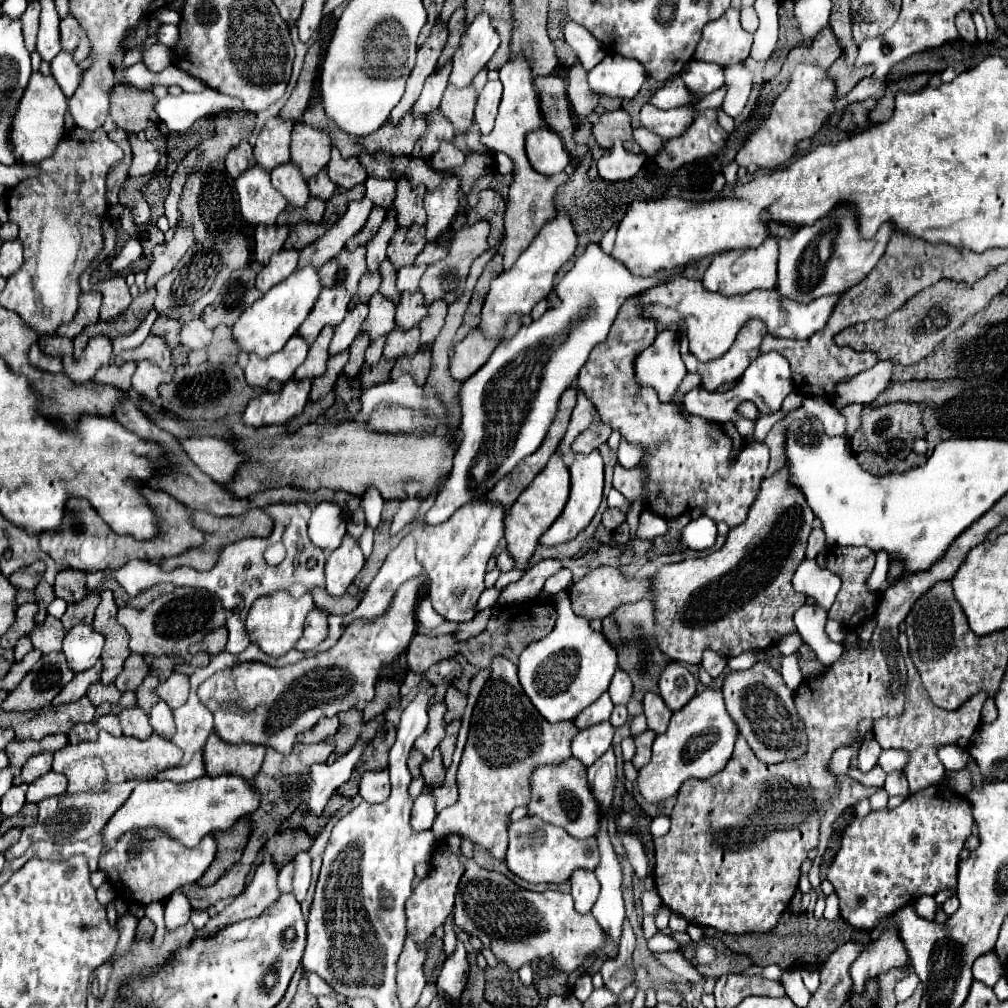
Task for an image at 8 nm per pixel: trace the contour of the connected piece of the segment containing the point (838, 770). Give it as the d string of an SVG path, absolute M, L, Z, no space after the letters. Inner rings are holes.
M860 740L854 742L852 746L840 746L832 754L832 758L828 762L828 770L832 774L846 774L846 770L850 768L850 758L854 758L858 754L858 746L860 746Z

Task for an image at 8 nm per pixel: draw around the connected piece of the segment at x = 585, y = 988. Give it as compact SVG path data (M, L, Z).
M584 974L584 976L580 976L578 980L576 980L576 984L574 984L574 996L580 1000L580 1002L584 1002L590 994L592 994L592 980L590 980L590 974Z

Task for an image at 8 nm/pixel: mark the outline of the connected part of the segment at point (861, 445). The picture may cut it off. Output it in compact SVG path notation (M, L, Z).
M894 402L880 408L864 408L862 412L862 426L850 440L852 450L858 454L862 450L874 450L882 454L884 458L906 458L912 452L914 438L924 438L922 428L922 410L918 404L906 404L906 402Z

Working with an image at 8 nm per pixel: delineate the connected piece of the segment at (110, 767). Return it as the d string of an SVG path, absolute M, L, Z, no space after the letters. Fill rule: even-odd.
M100 732L96 742L78 742L68 744L66 748L54 752L54 764L52 770L60 772L68 778L68 792L80 792L88 788L96 788L100 784L112 786L120 784L132 778L140 778L142 774L154 774L154 770L166 770L170 766L176 766L182 758L182 750L174 746L170 740L158 736L156 732L146 738L138 740L134 736L112 736L108 732Z

